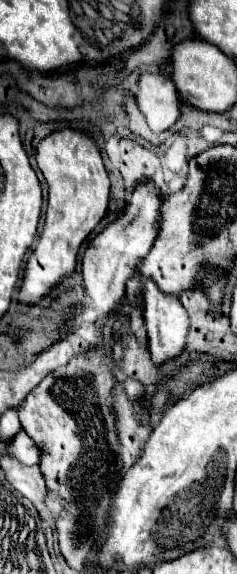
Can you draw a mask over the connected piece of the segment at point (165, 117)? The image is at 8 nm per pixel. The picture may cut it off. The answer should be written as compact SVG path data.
M164 73L140 75L136 103L154 133L162 133L164 129L172 127L180 115L180 99L176 87Z

